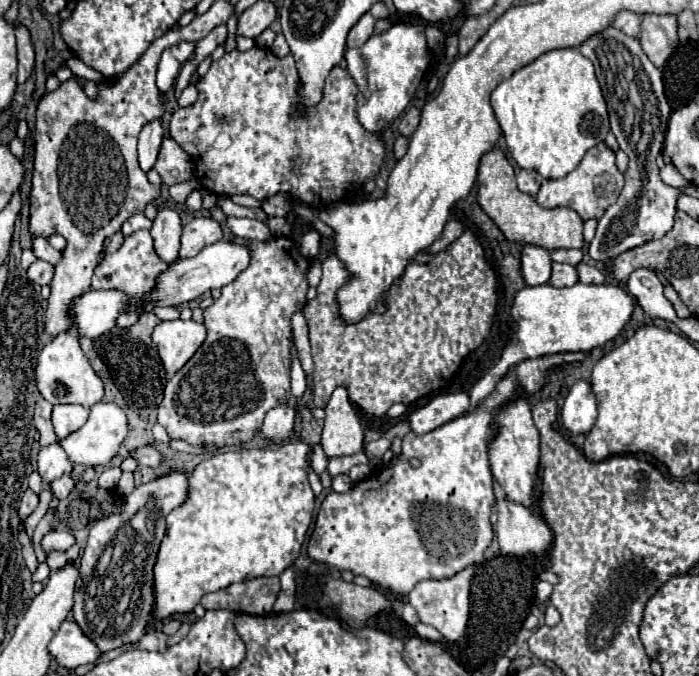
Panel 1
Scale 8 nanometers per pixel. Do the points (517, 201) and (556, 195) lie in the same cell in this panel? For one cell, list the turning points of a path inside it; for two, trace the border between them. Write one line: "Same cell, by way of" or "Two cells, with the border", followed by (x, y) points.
Two cells, with the border (534, 197), (543, 208), (572, 208), (575, 212), (579, 213), (579, 216), (584, 221)

